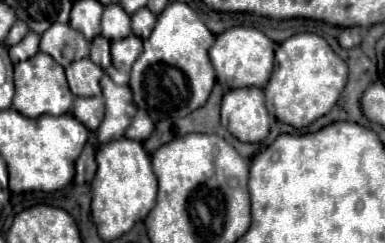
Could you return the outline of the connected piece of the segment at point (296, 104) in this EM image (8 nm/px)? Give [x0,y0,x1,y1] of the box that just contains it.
[265,32,347,128]

